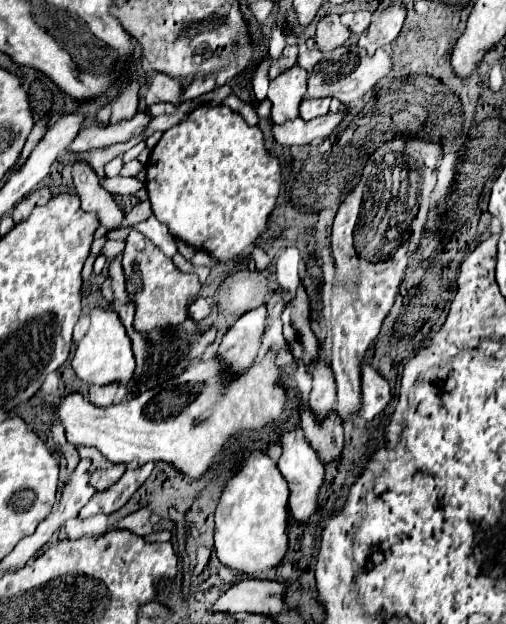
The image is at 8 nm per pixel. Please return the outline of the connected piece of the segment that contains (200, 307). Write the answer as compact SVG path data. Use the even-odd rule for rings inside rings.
M195 298L195 300L189 304L189 308L187 308L189 316L191 316L195 322L199 322L201 318L205 318L205 316L209 314L209 310L211 310L211 302L205 300L205 298Z

